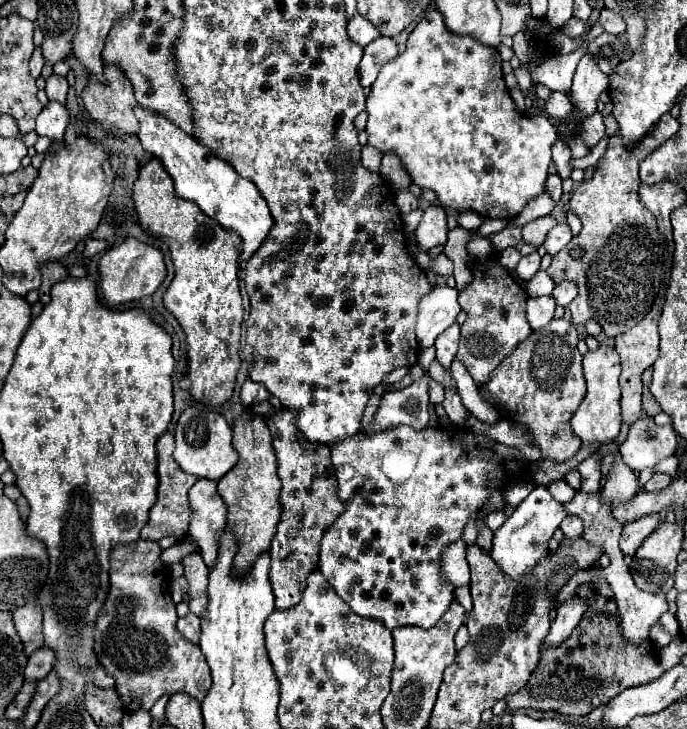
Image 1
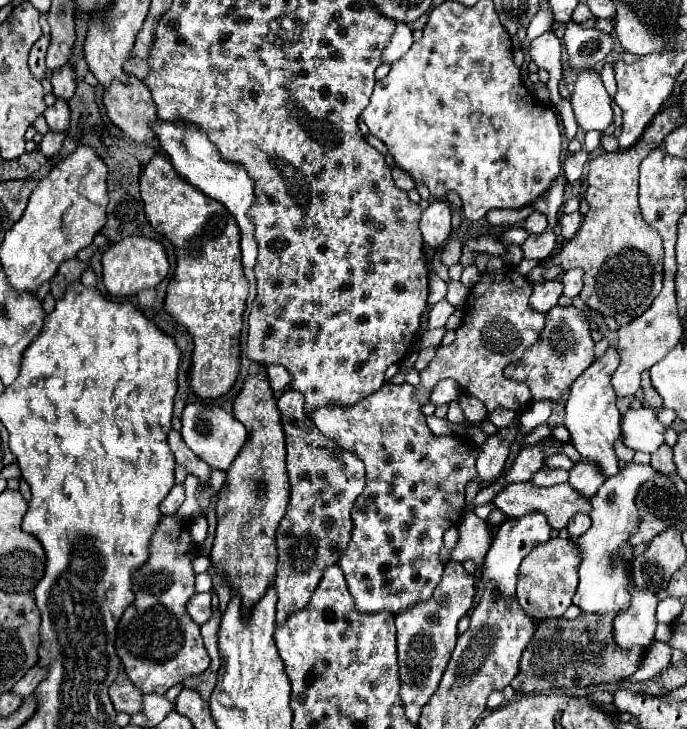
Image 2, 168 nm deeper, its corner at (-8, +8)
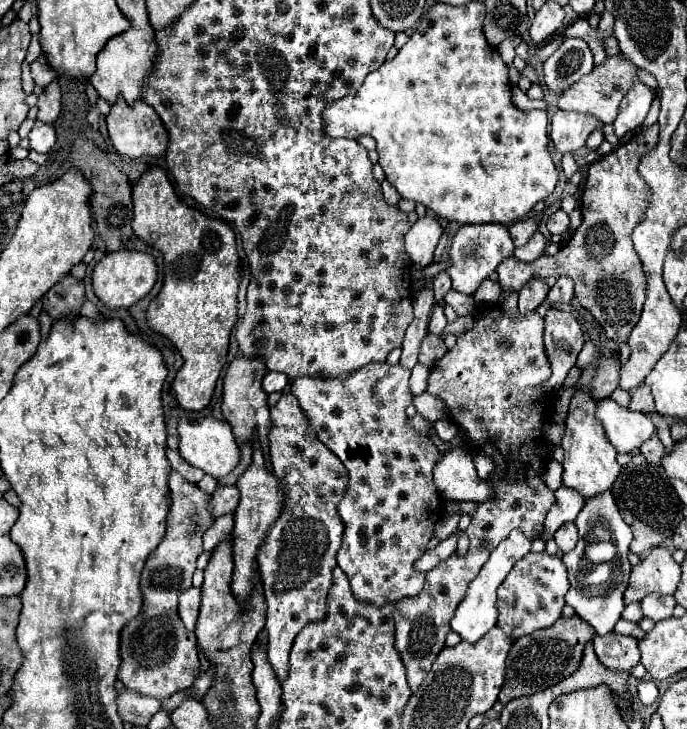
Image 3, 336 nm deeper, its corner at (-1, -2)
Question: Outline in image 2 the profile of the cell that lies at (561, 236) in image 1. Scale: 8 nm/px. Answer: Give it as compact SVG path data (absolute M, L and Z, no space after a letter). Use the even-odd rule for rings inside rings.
M572 212L572 214L562 214L562 216L560 216L562 236L564 236L564 238L572 238L572 236L574 236L574 234L578 232L578 228L580 228L580 220L582 220L580 212Z

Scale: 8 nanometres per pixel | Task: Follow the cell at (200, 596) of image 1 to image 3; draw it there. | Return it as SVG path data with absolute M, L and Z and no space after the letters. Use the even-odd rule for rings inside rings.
M217 486L217 490L211 496L211 514L213 518L219 518L227 512L235 512L239 504L239 490L235 486Z

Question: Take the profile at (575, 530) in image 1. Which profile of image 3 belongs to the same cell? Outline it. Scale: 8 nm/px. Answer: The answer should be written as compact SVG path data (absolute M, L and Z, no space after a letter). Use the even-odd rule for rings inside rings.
M567 522L565 526L561 526L561 530L557 530L553 540L557 542L561 552L573 550L575 544L577 544L577 526L575 526L575 522Z

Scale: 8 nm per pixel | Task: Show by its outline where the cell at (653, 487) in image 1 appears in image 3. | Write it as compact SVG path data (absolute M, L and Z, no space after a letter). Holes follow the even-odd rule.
M653 436L649 442L645 442L641 446L641 456L645 456L647 464L659 466L661 464L661 458L665 456L665 446L657 440L657 436Z

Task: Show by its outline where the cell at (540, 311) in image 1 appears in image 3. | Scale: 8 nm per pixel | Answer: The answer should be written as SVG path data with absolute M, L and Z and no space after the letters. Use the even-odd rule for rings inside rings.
M533 278L531 282L527 282L527 286L519 292L519 312L527 314L527 312L535 312L539 308L539 304L547 298L549 286L543 280Z

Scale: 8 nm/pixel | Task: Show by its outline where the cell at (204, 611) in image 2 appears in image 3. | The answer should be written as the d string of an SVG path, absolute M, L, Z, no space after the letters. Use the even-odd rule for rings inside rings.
M189 588L179 596L179 616L187 630L195 630L199 606L201 606L201 590L199 588Z

